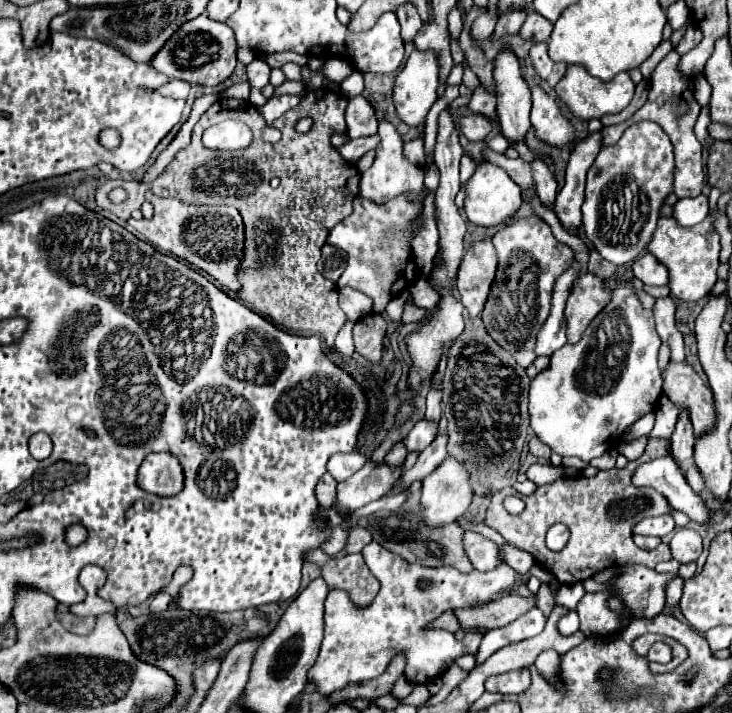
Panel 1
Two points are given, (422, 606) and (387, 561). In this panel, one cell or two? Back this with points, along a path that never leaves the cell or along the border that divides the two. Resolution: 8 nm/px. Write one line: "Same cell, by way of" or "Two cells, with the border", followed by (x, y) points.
Same cell, by way of (408, 588), (389, 579)

